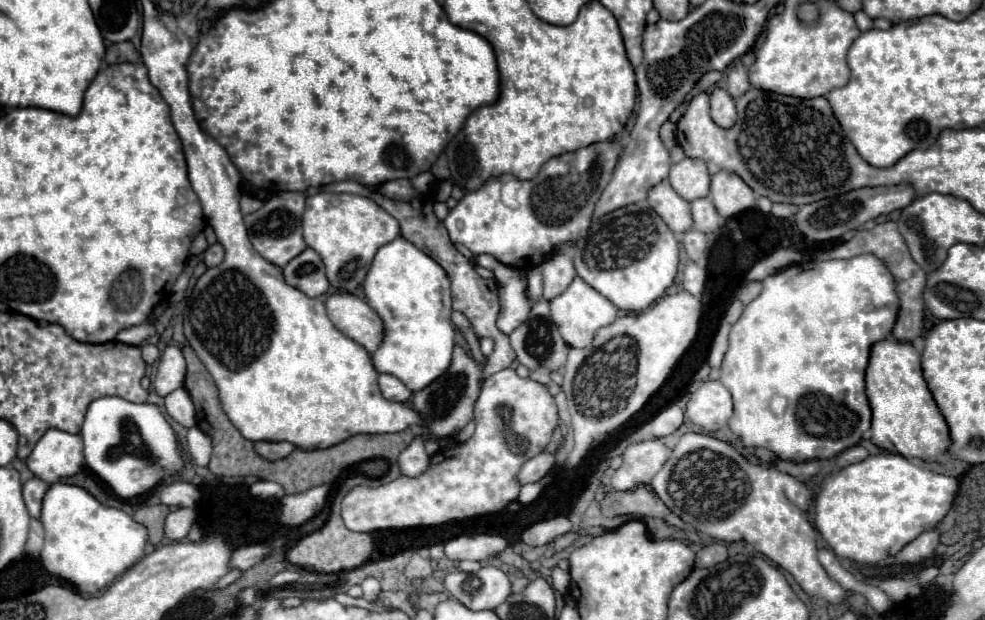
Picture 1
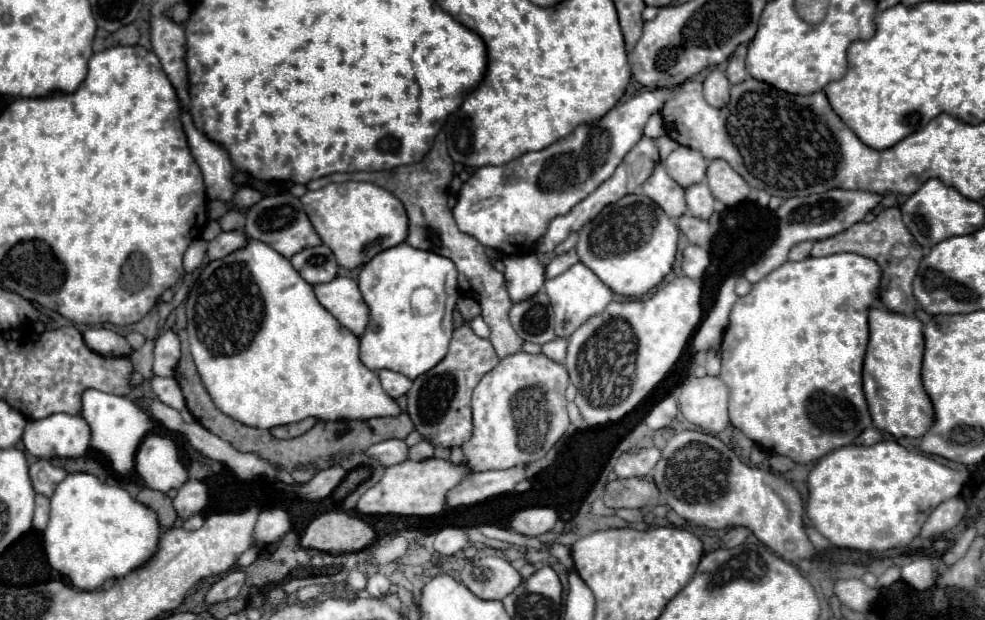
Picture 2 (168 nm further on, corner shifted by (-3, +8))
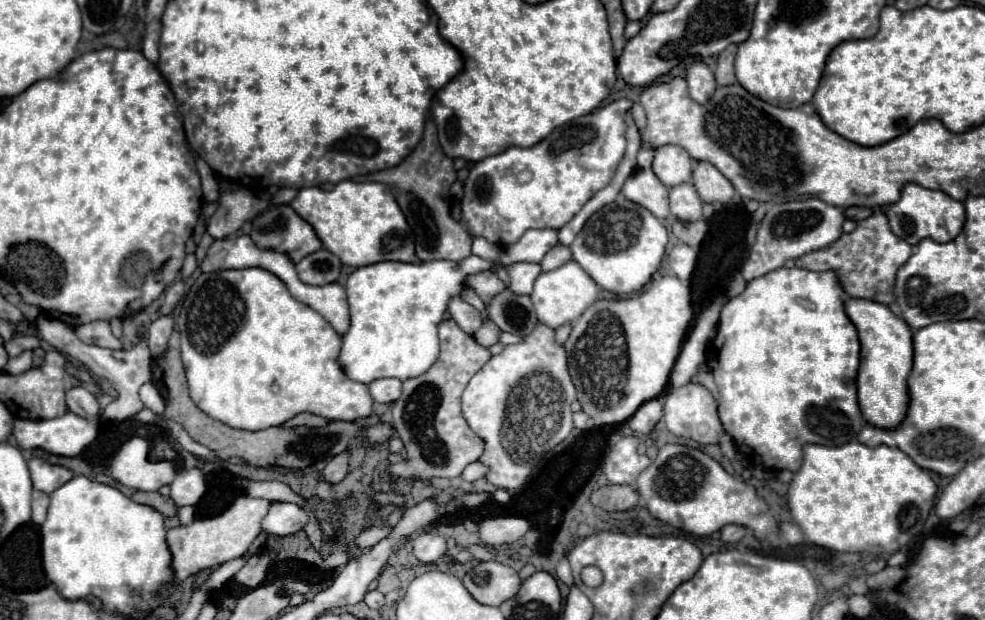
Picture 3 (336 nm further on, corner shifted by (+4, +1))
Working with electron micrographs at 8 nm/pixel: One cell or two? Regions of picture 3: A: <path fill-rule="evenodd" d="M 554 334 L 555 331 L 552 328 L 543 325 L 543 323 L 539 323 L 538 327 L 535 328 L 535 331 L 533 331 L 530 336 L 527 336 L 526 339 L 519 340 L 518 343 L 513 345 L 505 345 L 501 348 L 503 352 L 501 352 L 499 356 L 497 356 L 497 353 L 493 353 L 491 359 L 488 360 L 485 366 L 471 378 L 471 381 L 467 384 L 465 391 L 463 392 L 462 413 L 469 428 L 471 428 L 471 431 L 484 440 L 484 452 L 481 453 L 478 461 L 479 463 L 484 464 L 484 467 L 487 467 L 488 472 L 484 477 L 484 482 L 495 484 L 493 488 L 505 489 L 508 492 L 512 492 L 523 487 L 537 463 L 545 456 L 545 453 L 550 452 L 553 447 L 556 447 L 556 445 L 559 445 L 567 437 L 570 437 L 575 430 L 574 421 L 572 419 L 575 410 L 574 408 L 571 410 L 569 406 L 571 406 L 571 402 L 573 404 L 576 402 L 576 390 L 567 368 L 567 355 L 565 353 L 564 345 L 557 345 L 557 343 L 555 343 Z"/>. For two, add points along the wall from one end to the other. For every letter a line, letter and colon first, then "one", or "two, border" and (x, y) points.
A: one

